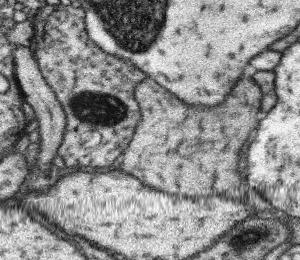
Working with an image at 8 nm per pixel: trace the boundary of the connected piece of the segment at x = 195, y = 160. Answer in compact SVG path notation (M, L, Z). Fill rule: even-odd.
M145 74L145 80L133 88L141 117L128 146L118 156L118 169L135 176L141 184L167 192L185 196L213 196L241 184L237 172L239 151L245 140L258 124L255 116L260 116L259 102L261 92L251 80L241 80L231 90L227 102L209 110L189 110L181 106L167 90L151 82Z

